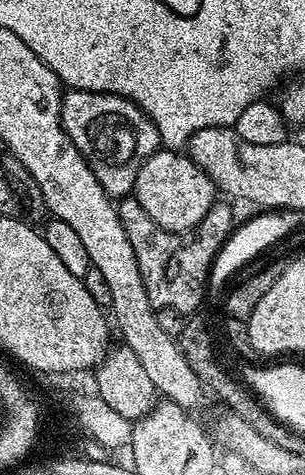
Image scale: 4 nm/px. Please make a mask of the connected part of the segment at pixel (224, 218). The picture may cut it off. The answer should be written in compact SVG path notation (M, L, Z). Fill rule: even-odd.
M135 195L119 198L118 208L126 239L130 239L130 247L134 247L138 271L142 271L142 283L146 283L150 303L157 309L173 309L192 315L204 301L204 288L210 285L212 263L234 228L231 207L223 203L212 205L202 220L186 233L171 233L152 224L150 215L142 211Z

